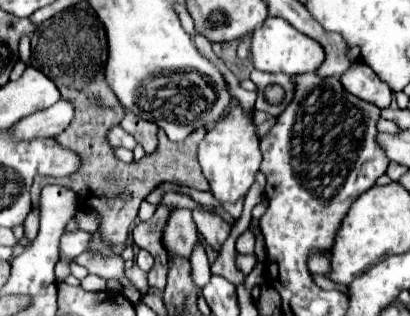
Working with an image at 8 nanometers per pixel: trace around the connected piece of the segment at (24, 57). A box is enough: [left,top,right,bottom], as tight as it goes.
[19,35,32,67]

